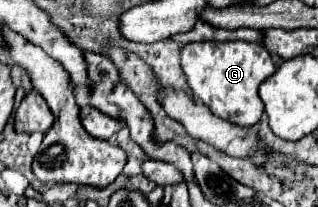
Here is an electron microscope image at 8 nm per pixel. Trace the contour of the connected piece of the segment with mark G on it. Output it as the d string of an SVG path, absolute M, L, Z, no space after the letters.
M190 42L182 46L182 70L194 92L194 98L206 104L216 116L238 124L254 126L264 112L258 86L276 68L264 44L250 42Z

